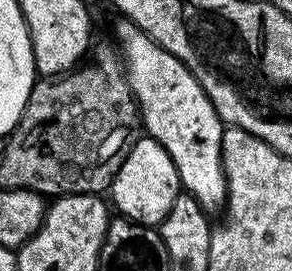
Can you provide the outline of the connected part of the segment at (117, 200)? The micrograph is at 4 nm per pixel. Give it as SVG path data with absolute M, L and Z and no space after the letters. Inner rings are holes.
M140 138L129 150L125 162L121 162L121 170L117 170L115 180L109 189L109 200L120 217L132 220L134 224L158 226L169 214L175 199L181 195L181 185L177 166L173 166L173 158L155 140Z

